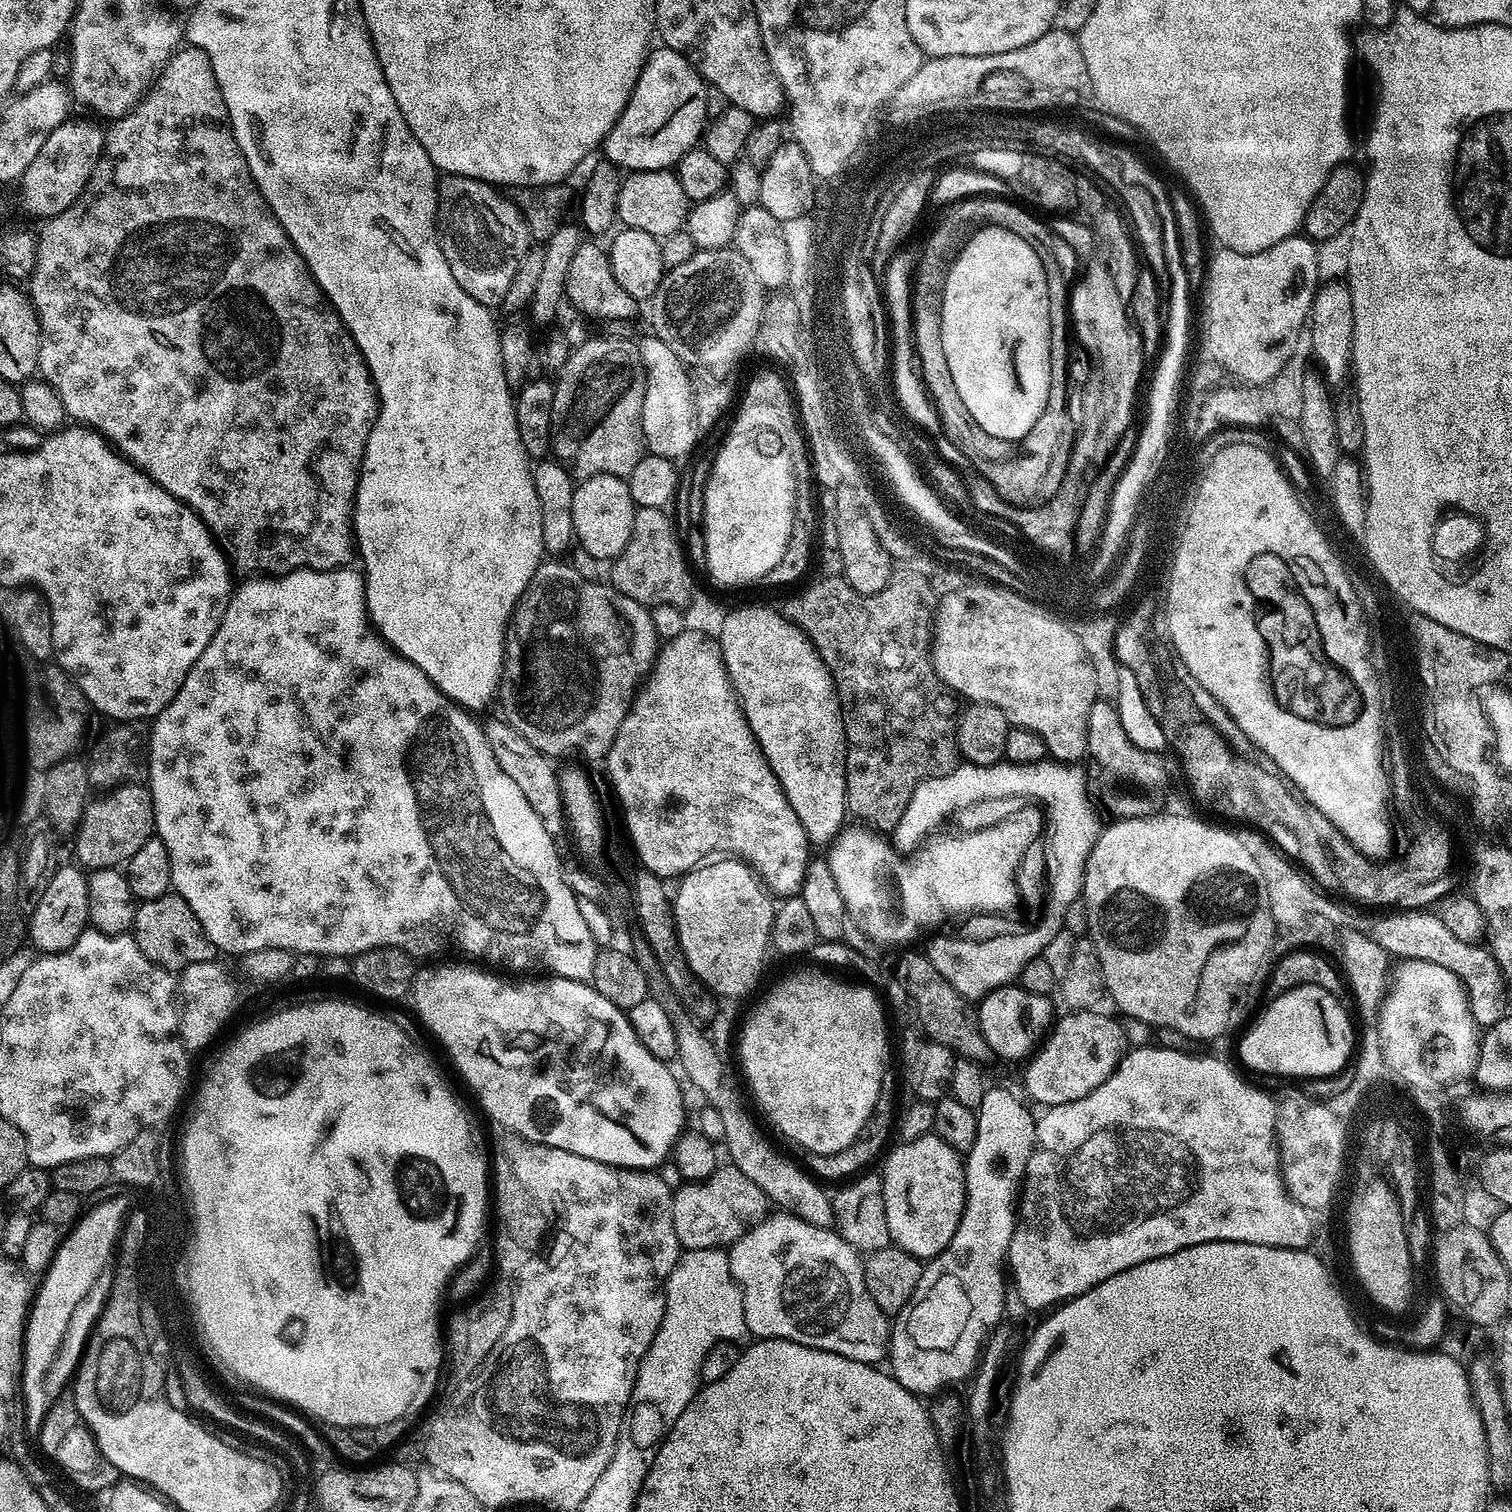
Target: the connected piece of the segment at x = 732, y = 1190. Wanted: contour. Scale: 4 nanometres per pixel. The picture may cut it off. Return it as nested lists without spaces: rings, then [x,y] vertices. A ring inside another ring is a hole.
[[[717,1167],[710,1178],[701,1182],[684,1182],[679,1185],[681,1188],[675,1189],[672,1198],[674,1234],[678,1234],[681,1249],[731,1246],[769,1215],[770,1201],[766,1193],[754,1186],[742,1170],[727,1167]]]

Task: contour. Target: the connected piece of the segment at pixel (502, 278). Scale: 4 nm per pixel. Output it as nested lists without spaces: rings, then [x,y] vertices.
[[[448,176],[440,186],[438,235],[442,254],[446,254],[446,262],[450,262],[450,270],[462,290],[489,310],[495,309],[495,304],[503,305],[515,272],[533,243],[526,222],[511,199],[480,180]]]

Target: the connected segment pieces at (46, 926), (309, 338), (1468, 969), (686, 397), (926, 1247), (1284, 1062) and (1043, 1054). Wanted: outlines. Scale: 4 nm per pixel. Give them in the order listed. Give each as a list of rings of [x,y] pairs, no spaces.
[[[75,863],[65,868],[57,867],[46,886],[46,894],[38,898],[38,906],[31,909],[30,919],[26,924],[26,936],[31,947],[37,953],[61,952],[74,942],[89,927],[90,898],[88,897],[88,878],[83,867]]]
[[[181,47],[148,95],[109,128],[100,160],[84,191],[66,210],[47,217],[44,229],[38,232],[30,301],[40,324],[39,375],[62,398],[64,415],[69,421],[99,433],[162,490],[194,510],[237,573],[275,578],[299,568],[331,572],[333,568],[349,567],[354,560],[352,510],[356,507],[356,487],[364,451],[380,412],[376,383],[344,321],[312,277],[308,263],[278,222],[274,210],[270,210],[262,190],[258,190],[232,133],[210,58],[201,48]]]
[[[1396,910],[1393,916],[1384,916],[1370,929],[1372,939],[1388,952],[1389,957],[1400,956],[1401,961],[1421,960],[1434,966],[1442,966],[1450,970],[1463,984],[1468,993],[1468,1005],[1474,1014],[1477,1025],[1488,1029],[1506,1015],[1504,1008],[1508,1004],[1504,987],[1504,974],[1500,971],[1498,962],[1492,957],[1491,951],[1480,944],[1461,942],[1454,938],[1446,926],[1442,926],[1440,917],[1432,910]]]
[[[651,334],[645,336],[638,344],[646,374],[646,394],[642,402],[644,443],[653,456],[684,456],[695,446],[698,437],[692,376],[684,361],[678,358],[678,354],[674,354],[674,350],[670,350],[670,346],[666,346],[666,342]]]
[[[935,1134],[897,1145],[882,1160],[886,1226],[893,1245],[927,1262],[946,1250],[958,1230],[964,1209],[964,1160]]]
[[[1302,986],[1290,990],[1286,994],[1277,996],[1267,1001],[1268,1009],[1257,1018],[1252,1024],[1252,1029],[1245,1034],[1240,1040],[1240,1060],[1248,1068],[1253,1068],[1256,1072],[1265,1072],[1268,1076],[1332,1076],[1335,1072],[1340,1072],[1349,1064],[1354,1056],[1354,1038],[1352,1042],[1352,1020],[1348,1017],[1346,1009],[1340,1005],[1341,1001],[1335,996],[1331,996],[1326,990],[1322,990],[1318,986]]]
[[[1072,1010],[1067,1014],[1069,1016],[1061,1020],[1059,1017],[1051,1025],[1046,1039],[1027,1061],[1029,1064],[1024,1072],[1024,1088],[1040,1106],[1065,1104],[1086,1098],[1090,1090],[1102,1086],[1102,1082],[1112,1076],[1112,1071],[1118,1067],[1126,1051],[1119,1019],[1111,1020],[1103,1016],[1100,1010]]]

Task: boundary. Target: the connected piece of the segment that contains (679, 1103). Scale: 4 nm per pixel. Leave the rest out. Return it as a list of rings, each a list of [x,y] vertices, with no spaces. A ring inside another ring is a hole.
[[[440,964],[437,968],[423,968],[421,967],[416,973],[416,979],[412,981],[412,990],[410,993],[410,1001],[416,1007],[416,1012],[420,1015],[420,1020],[433,1032],[434,1035],[440,1039],[442,1047],[448,1051],[450,1059],[456,1063],[458,1071],[464,1075],[464,1080],[470,1087],[476,1091],[476,1096],[480,1099],[482,1107],[488,1111],[488,1116],[492,1120],[497,1120],[504,1128],[509,1128],[509,1133],[521,1136],[524,1140],[530,1142],[545,1144],[546,1146],[554,1146],[562,1150],[570,1150],[570,1154],[582,1154],[582,1158],[594,1158],[594,1162],[602,1162],[603,1164],[612,1164],[616,1168],[639,1168],[641,1170],[656,1170],[659,1169],[659,1164],[664,1159],[673,1155],[677,1141],[680,1139],[682,1133],[685,1131],[684,1125],[684,1096],[680,1093],[680,1084],[676,1081],[676,1076],[671,1072],[669,1065],[663,1060],[654,1058],[654,1054],[650,1054],[650,1050],[646,1050],[646,1046],[640,1044],[638,1034],[632,1028],[629,1022],[625,1009],[614,1006],[614,1002],[606,1002],[606,998],[602,998],[602,994],[598,994],[598,990],[592,987],[591,983],[582,980],[567,980],[561,976],[552,976],[551,978],[540,978],[544,980],[503,980],[500,976],[495,976],[492,972],[483,972],[480,968],[471,968],[468,964]]]

